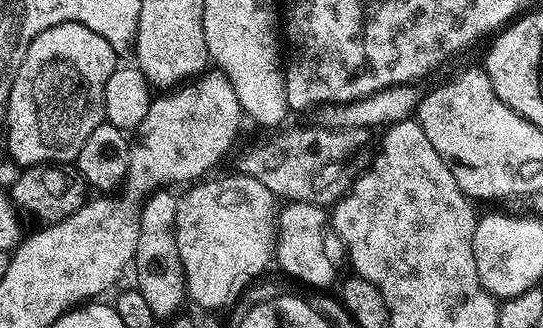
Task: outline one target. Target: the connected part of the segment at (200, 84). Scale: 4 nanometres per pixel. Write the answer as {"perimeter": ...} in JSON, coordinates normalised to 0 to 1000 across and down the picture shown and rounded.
{"perimeter":[[[403,210],[385,213],[359,247],[289,287],[247,402],[252,424],[241,439],[241,555],[346,564],[381,537],[389,524],[383,518],[425,454],[442,399],[442,363],[446,341],[438,296]]]}

